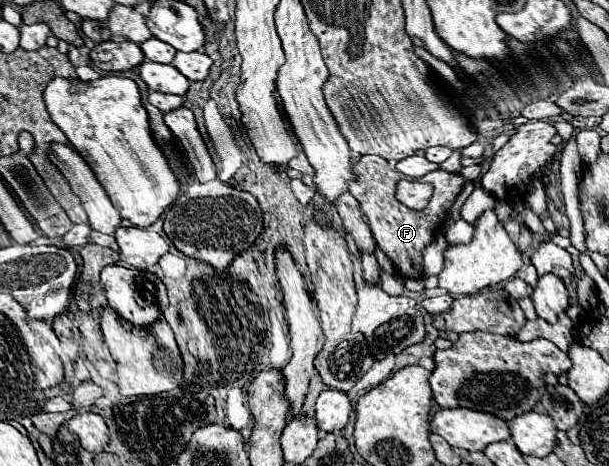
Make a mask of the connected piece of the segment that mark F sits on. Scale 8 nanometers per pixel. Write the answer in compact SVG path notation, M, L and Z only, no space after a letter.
M363 155L353 165L353 171L355 171L357 179L355 179L355 183L351 183L349 191L359 201L361 209L367 217L369 229L375 237L377 247L391 259L391 263L395 265L395 269L401 277L423 279L423 249L433 241L435 229L439 229L439 225L443 223L447 211L451 209L457 195L461 193L465 179L459 173L447 173L441 169L431 171L429 175L425 175L421 179L423 183L433 185L431 201L425 209L413 211L413 209L401 205L395 197L397 183L405 178L395 169L395 165L385 161L383 157L377 157L377 155Z

